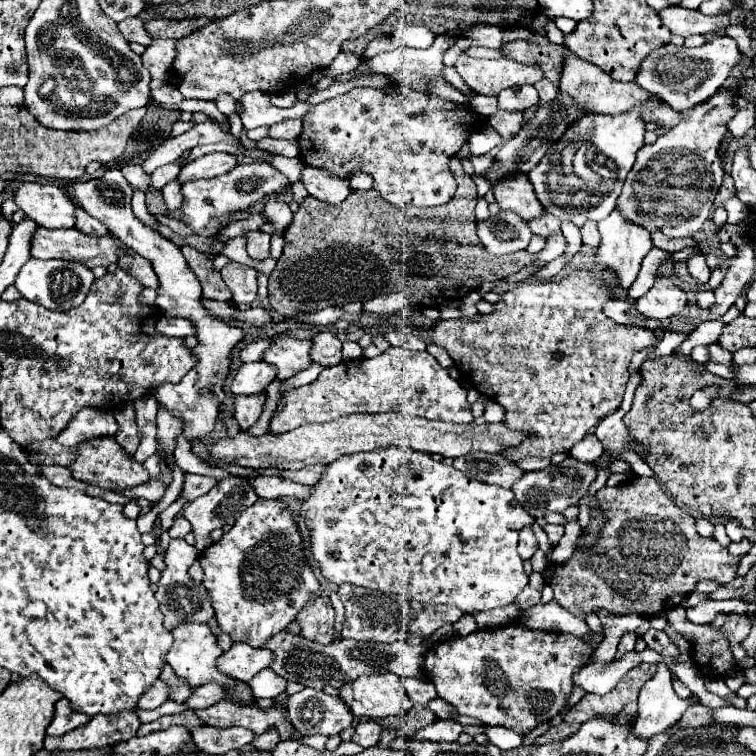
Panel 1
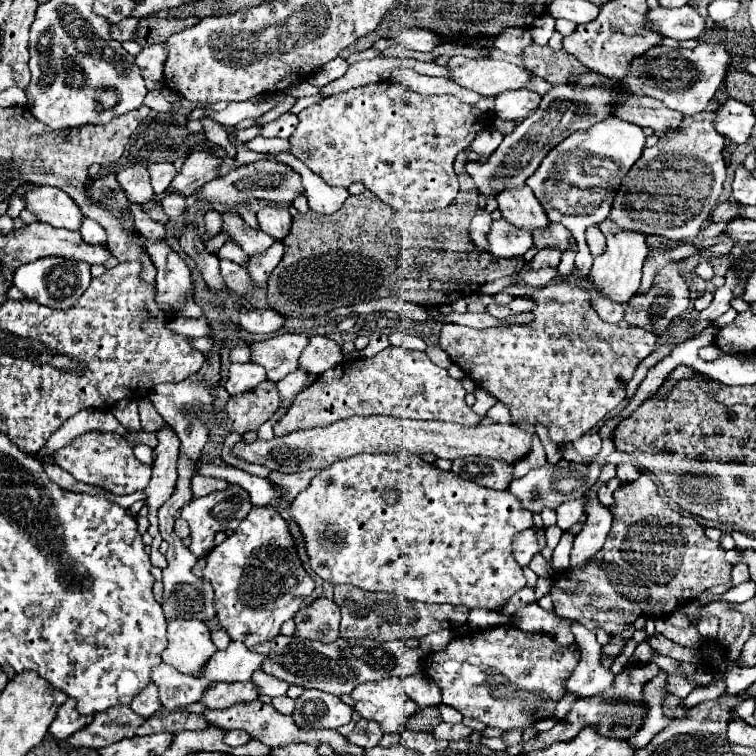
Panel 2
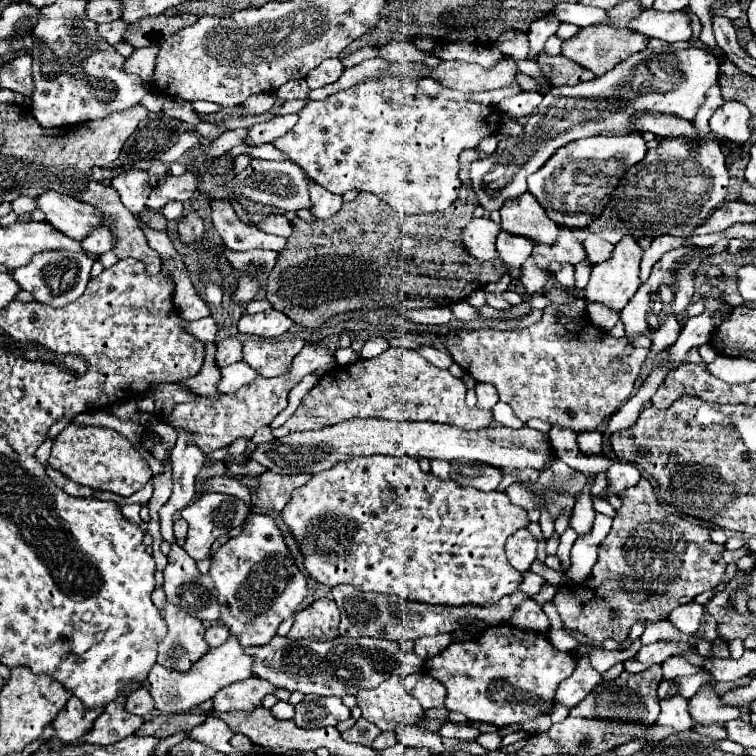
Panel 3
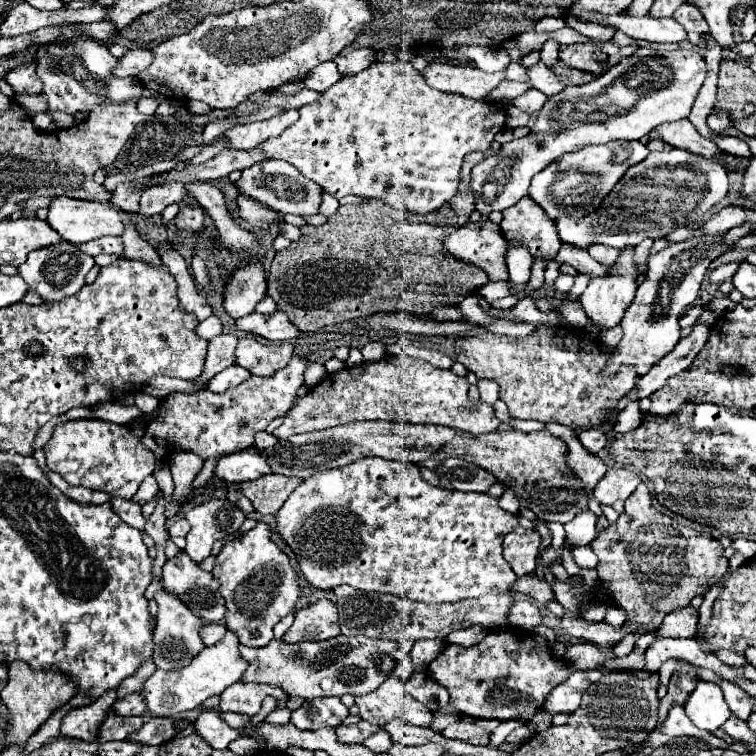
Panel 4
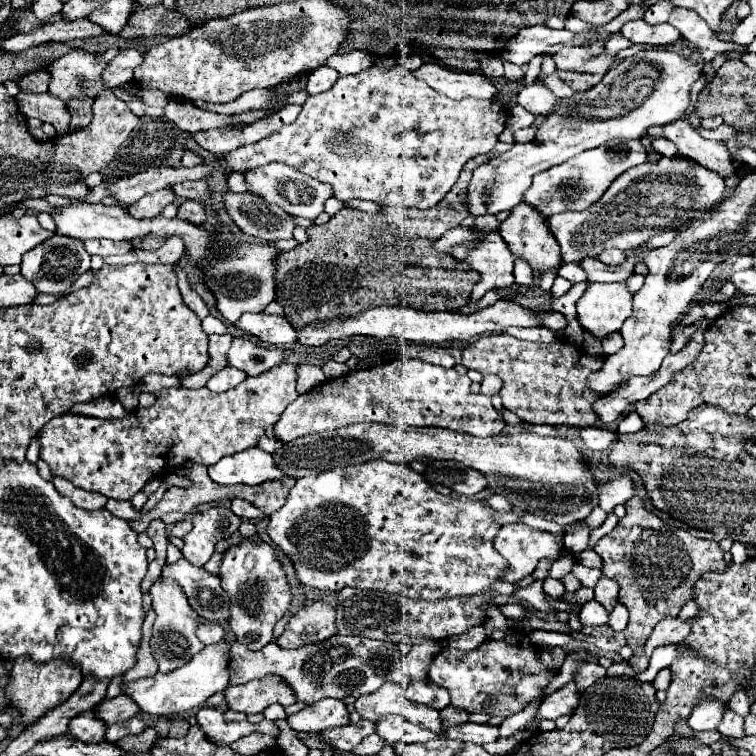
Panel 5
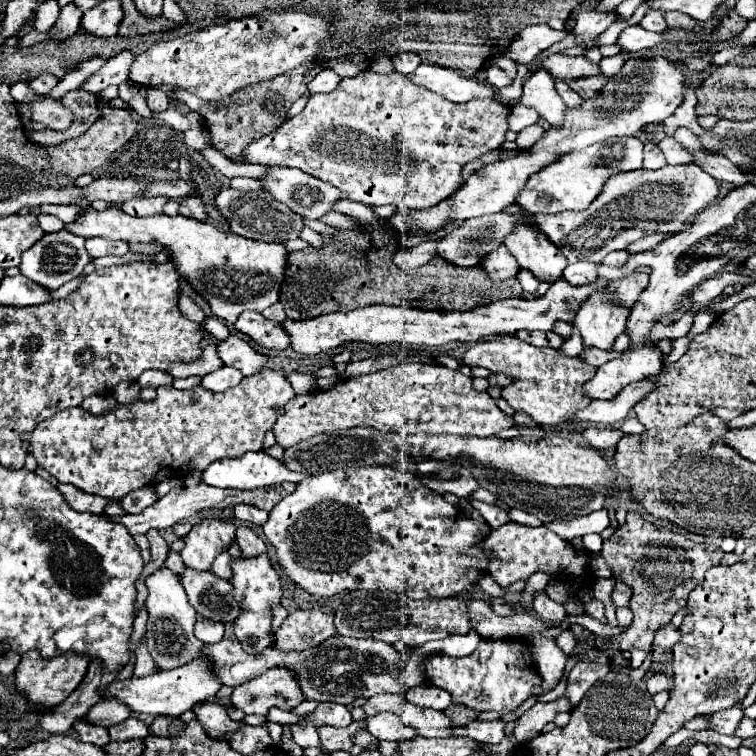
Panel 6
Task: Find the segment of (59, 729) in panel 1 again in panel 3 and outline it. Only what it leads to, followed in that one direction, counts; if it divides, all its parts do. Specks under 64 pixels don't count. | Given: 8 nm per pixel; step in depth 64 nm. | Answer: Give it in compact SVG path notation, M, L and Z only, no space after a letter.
M74 696L68 700L68 704L60 710L56 720L52 722L52 728L56 732L56 738L68 744L76 744L76 740L88 732L94 724L94 720L102 714L102 710L84 710L80 700Z

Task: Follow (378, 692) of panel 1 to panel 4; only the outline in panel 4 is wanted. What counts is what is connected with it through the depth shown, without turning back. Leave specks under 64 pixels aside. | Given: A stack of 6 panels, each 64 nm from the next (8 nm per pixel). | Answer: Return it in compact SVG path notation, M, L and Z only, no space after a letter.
M388 678L378 690L356 696L356 704L360 708L360 718L370 724L378 724L380 728L394 718L404 716L408 722L418 726L430 726L430 710L424 704L416 702L408 692L404 692L404 682L400 678Z

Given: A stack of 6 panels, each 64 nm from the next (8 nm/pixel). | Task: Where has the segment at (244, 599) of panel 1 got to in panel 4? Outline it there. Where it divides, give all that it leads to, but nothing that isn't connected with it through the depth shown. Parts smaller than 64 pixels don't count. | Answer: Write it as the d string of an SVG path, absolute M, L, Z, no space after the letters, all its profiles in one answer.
M256 522L250 532L224 544L212 570L220 584L220 594L226 600L226 628L238 636L240 644L252 648L262 648L274 638L274 626L294 612L296 602L302 596L298 572L294 572L288 556L270 534L272 530L266 522Z

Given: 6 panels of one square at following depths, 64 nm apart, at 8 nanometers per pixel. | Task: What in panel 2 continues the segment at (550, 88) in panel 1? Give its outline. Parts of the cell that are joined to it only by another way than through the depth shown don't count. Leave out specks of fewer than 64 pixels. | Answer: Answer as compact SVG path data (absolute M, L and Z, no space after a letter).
M536 76L536 78L532 78L532 82L528 82L526 86L528 86L530 90L534 90L536 94L540 94L540 96L544 96L544 94L548 94L548 92L552 90L552 84L550 84L550 82L546 82L544 78L538 78L538 76Z

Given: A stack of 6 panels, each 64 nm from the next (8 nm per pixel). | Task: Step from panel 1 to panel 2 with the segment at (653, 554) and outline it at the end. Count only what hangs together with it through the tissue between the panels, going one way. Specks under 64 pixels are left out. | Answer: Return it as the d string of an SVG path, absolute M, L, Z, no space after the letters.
M646 474L634 482L628 482L626 486L622 484L616 488L610 512L614 516L614 522L602 550L592 560L588 560L584 568L556 572L552 578L554 584L550 594L554 600L554 610L560 616L576 620L590 630L604 622L626 624L634 622L638 616L668 616L682 604L694 600L700 592L716 584L730 584L732 564L724 558L726 550L704 536L704 530L694 516L672 510L660 496L658 486Z

